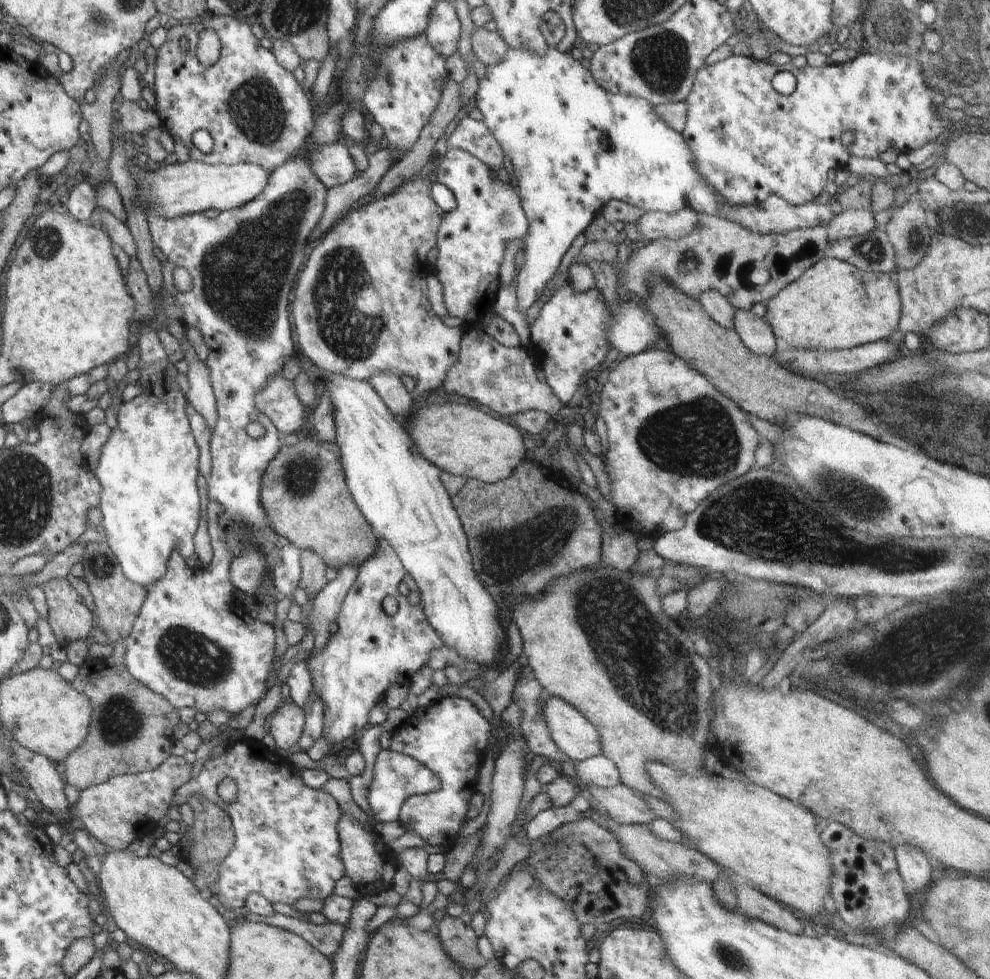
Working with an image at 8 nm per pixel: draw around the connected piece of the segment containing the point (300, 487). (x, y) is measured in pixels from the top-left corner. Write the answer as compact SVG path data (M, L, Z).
M306 438L295 445L285 445L280 449L262 478L262 505L277 534L288 538L300 549L312 549L322 557L328 567L336 570L344 565L361 564L362 561L370 560L379 547L378 537L347 486L338 442L325 443Z

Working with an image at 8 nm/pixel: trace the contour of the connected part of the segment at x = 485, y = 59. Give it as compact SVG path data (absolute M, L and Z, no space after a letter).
M475 26L471 39L473 52L486 67L501 63L508 56L509 46L496 31L491 32L484 27Z

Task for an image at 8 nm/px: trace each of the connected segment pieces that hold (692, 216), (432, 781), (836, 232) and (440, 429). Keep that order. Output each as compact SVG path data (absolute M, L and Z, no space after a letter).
M684 207L674 214L647 211L635 224L641 240L656 240L660 237L679 239L697 228L699 214L692 207Z
M381 749L372 770L373 780L369 788L369 805L381 823L391 824L392 821L398 821L403 802L408 797L432 792L441 786L438 777L424 763L392 749Z
M843 210L834 215L826 225L829 244L870 232L874 226L873 212L870 210Z
M444 402L444 404L440 404L440 406L434 406L434 408L422 408L422 410L420 410L419 406L417 406L413 411L413 416L410 419L404 420L403 424L404 427L407 428L408 434L410 434L413 438L413 441L415 442L417 449L420 451L420 454L424 455L424 458L427 458L433 465L436 465L440 470L444 470L453 475L466 477L467 479L478 479L479 481L485 483L495 483L498 481L503 481L509 476L512 476L512 473L514 473L516 470L516 466L524 461L528 454L528 450L524 447L524 441L522 441L522 435L520 435L520 432L517 431L516 427L514 427L512 424L508 424L508 422L504 422L504 420L500 420L500 418L494 418L492 413L484 408L481 408L479 410L475 406L471 407L460 402Z

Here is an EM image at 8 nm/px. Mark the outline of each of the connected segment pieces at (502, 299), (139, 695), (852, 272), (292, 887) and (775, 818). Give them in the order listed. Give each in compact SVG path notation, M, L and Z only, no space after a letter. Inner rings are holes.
M514 282L509 287L502 287L500 284L499 291L494 304L494 312L510 322L516 329L521 343L526 344L530 340L529 326L526 323L525 314L518 310L518 299L515 293Z
M96 623L91 634L95 642L109 644L113 655L107 660L84 663L71 682L77 691L91 699L94 707L87 740L62 762L66 770L66 783L80 792L112 777L156 770L170 757L174 726L178 724L176 706L136 679L127 669L125 640L110 642L103 628Z
M825 256L805 270L794 282L788 283L766 303L768 324L776 339L786 340L792 348L825 349L837 351L851 349L866 343L886 340L899 330L902 312L900 293L895 276L886 273L866 272L834 258Z
M245 738L237 744L230 743L221 756L206 760L200 775L191 778L175 792L180 805L187 803L191 795L202 795L214 804L219 804L231 818L235 829L235 849L223 860L219 885L210 890L211 902L222 906L222 910L230 913L244 906L252 893L262 894L272 904L290 906L304 896L324 900L334 894L335 885L344 876L345 867L342 866L342 843L338 829L341 810L338 810L334 797L306 786L301 781L302 771L266 747L262 741ZM224 778L232 778L238 786L238 797L231 804L223 802L216 790Z
M648 761L647 771L651 781L664 793L664 801L673 810L676 819L673 826L686 840L690 840L691 846L686 844L688 848L700 851L730 873L741 874L758 891L781 904L796 908L798 914L827 916L824 896L831 889L831 862L828 849L816 832L818 820L814 820L806 808L800 808L748 780L728 779L725 774L709 774L706 771L706 774L687 775L658 761Z

